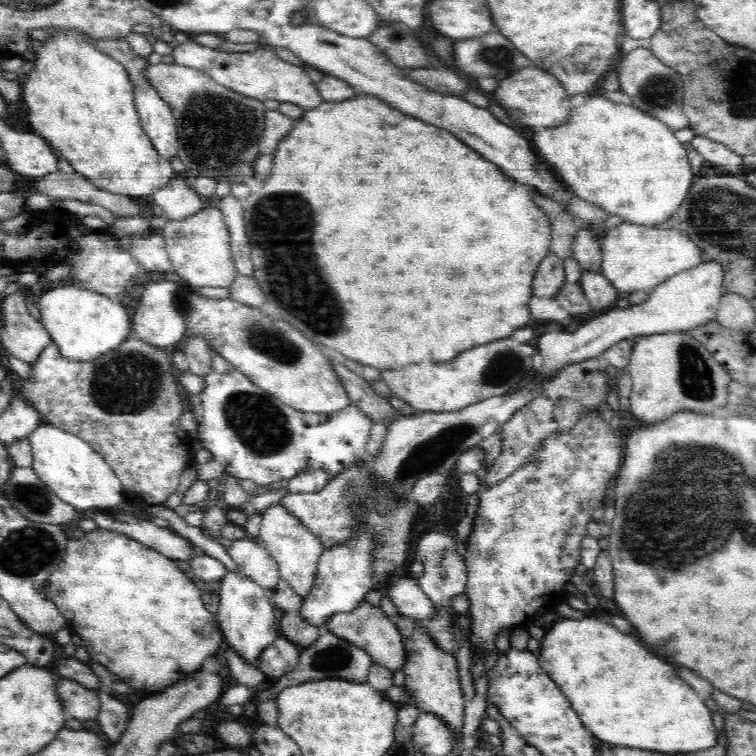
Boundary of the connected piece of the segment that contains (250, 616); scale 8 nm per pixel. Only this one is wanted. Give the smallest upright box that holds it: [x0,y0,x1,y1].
[216,570,281,664]

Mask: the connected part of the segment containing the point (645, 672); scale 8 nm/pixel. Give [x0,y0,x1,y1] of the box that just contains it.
[539,618,718,754]

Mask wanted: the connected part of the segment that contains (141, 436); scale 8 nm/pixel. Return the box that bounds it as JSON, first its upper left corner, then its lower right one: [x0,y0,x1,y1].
[20,336,194,504]

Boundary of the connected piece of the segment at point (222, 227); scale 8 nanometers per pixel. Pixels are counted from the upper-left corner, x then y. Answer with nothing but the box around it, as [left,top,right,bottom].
[163,208,236,288]

